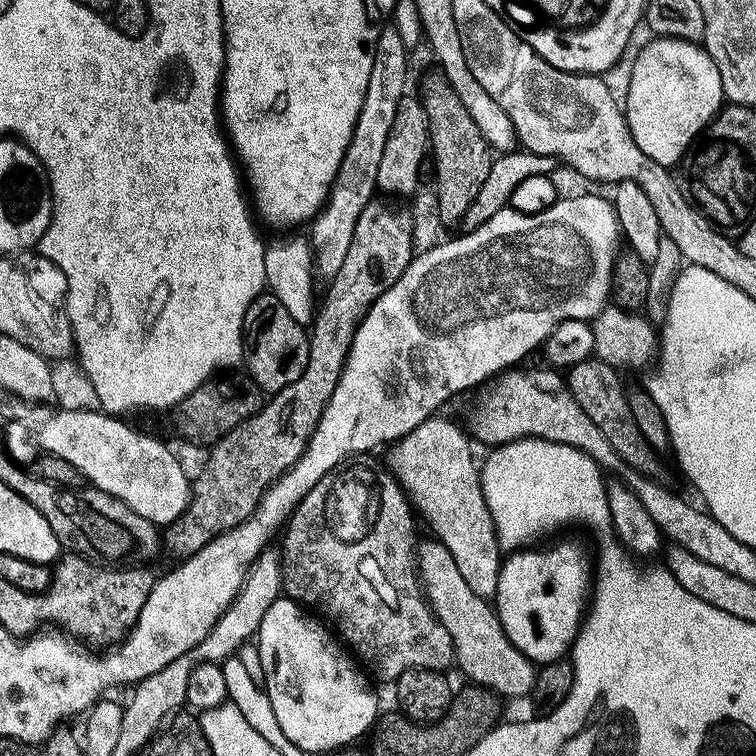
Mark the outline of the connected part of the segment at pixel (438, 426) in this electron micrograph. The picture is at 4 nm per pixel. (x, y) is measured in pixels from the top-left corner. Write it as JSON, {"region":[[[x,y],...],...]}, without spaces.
{"region":[[[421,420],[405,440],[391,449],[392,457],[386,464],[407,492],[415,511],[422,520],[424,515],[425,522],[436,531],[435,539],[454,554],[454,562],[458,562],[458,570],[462,570],[470,590],[478,598],[492,602],[498,594],[502,549],[496,523],[486,506],[482,472],[472,453],[473,441],[465,429],[464,432],[448,420]]]}

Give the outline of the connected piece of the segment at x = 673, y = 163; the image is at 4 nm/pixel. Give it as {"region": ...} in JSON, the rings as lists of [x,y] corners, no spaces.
{"region":[[[656,38],[652,42],[641,50],[640,57],[632,64],[632,77],[628,80],[628,104],[626,102],[627,124],[638,149],[658,162],[659,166],[672,170],[692,151],[696,141],[707,132],[708,125],[725,107],[722,74],[718,74],[718,66],[712,61],[707,48],[699,44],[665,38]]]}

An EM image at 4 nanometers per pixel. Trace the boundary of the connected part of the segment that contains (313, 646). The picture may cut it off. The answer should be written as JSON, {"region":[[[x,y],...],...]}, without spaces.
{"region":[[[281,598],[273,604],[271,601],[265,607],[262,626],[258,633],[266,691],[274,706],[274,714],[278,714],[278,723],[286,733],[286,738],[290,738],[294,746],[306,750],[309,754],[336,752],[339,748],[362,739],[367,732],[369,735],[375,729],[381,715],[380,704],[376,701],[371,686],[368,685],[369,677],[365,669],[349,655],[345,645],[327,630],[329,631],[315,615],[309,614],[296,601]]]}

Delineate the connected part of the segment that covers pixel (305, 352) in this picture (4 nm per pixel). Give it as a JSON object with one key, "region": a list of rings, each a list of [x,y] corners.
{"region":[[[265,294],[257,298],[246,314],[246,365],[252,375],[251,383],[261,393],[275,394],[294,386],[310,362],[310,336],[305,325],[290,318],[290,310],[278,302],[278,298]]]}

